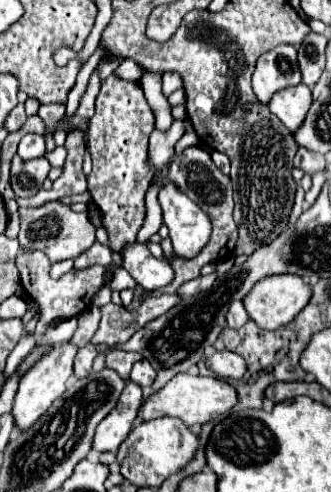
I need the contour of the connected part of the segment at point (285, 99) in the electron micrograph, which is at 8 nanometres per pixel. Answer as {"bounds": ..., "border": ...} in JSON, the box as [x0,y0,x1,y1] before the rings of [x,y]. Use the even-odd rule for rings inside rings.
{"bounds":[269,83,311,133],"border":[[[299,83],[299,87],[279,91],[279,95],[275,95],[275,99],[271,99],[269,103],[271,113],[279,117],[279,121],[291,133],[295,133],[303,125],[309,107],[311,107],[311,89],[303,83]]]}

